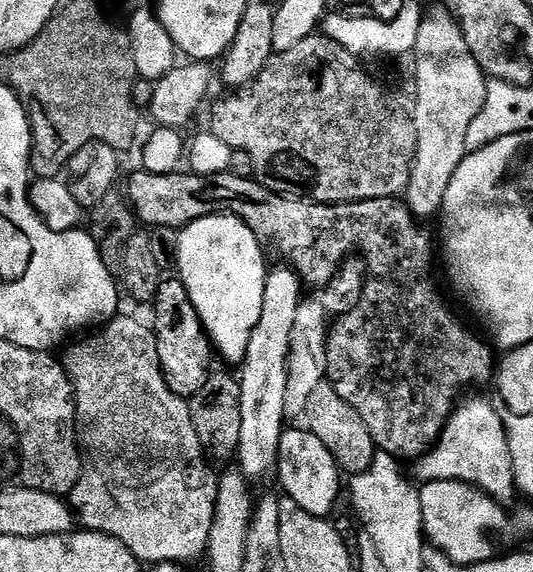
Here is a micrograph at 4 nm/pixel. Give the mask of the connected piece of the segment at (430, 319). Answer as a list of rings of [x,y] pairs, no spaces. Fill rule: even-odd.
[[[137,171],[128,181],[126,200],[132,206],[132,211],[136,215],[137,222],[141,226],[148,225],[144,227],[175,229],[179,231],[192,221],[197,221],[203,217],[219,217],[223,215],[242,219],[242,223],[246,223],[246,227],[250,227],[250,231],[254,231],[255,237],[264,248],[269,250],[274,249],[288,257],[290,259],[289,264],[300,274],[301,282],[305,286],[310,285],[314,287],[313,289],[324,288],[333,280],[339,269],[343,266],[345,259],[351,254],[348,252],[362,251],[363,254],[361,256],[366,270],[363,291],[360,293],[359,303],[349,313],[339,316],[329,330],[326,381],[327,384],[334,387],[334,391],[338,391],[338,395],[342,395],[342,399],[346,399],[346,403],[350,403],[350,407],[354,407],[354,411],[358,411],[358,415],[362,415],[362,423],[366,423],[366,427],[374,439],[377,450],[381,453],[388,453],[394,458],[403,459],[405,462],[408,460],[409,463],[423,457],[439,441],[440,432],[444,430],[445,423],[451,419],[453,409],[456,408],[458,402],[461,400],[462,394],[460,392],[463,389],[470,388],[471,385],[484,385],[487,381],[489,384],[493,380],[493,346],[487,340],[484,342],[474,330],[467,329],[464,326],[463,319],[444,302],[444,297],[439,293],[436,281],[432,275],[434,269],[434,245],[432,237],[426,230],[419,229],[416,226],[419,225],[417,218],[412,216],[412,212],[408,210],[407,204],[403,200],[395,197],[383,197],[382,199],[374,199],[373,201],[351,201],[346,204],[318,204],[313,201],[305,201],[303,198],[283,197],[280,193],[270,191],[269,188],[266,188],[266,186],[255,179],[247,181],[230,171],[219,173],[218,175],[210,175],[209,177],[200,177],[191,171],[177,171],[170,175],[154,175],[153,173]]]

